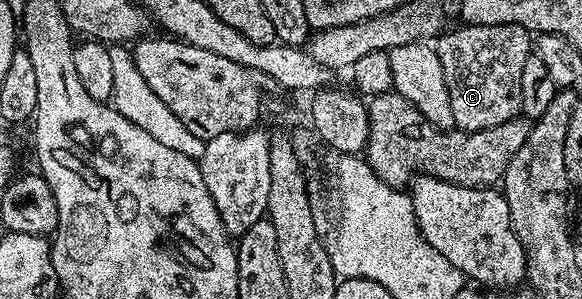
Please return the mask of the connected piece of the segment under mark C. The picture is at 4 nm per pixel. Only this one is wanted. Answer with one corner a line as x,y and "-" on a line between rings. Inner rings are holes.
499,23
498,25
459,25
451,31
445,30
435,40
434,46
438,53
438,61
442,61
442,73
446,73
446,89
448,90
448,114
451,122
461,131
481,131
482,129
494,129
494,125
506,125
506,121
517,118
520,115
522,105
522,69
526,69
526,61
534,51
533,36
522,25
513,23

